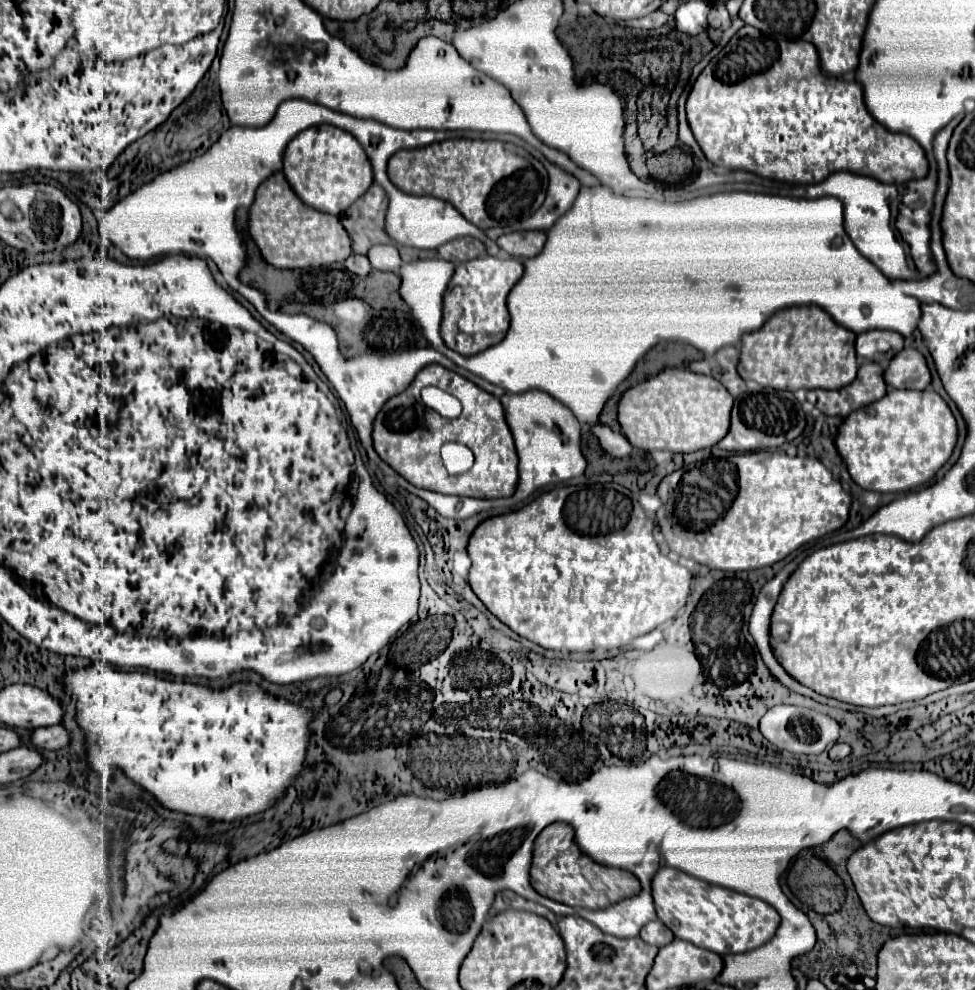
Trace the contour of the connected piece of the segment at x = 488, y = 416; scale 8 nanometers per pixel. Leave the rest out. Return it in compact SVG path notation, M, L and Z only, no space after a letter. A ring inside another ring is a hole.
M439 364L423 368L403 394L391 398L383 406L373 426L373 442L377 454L397 474L401 474L407 482L411 482L417 488L471 498L505 498L513 496L517 490L517 452L513 446L513 436L507 426L501 400L477 388L471 380ZM425 386L437 386L453 394L463 404L461 416L455 420L447 420L435 414L433 410L425 408L419 396L421 388ZM445 442L465 444L475 454L475 464L469 472L461 476L451 476L445 470L439 454Z

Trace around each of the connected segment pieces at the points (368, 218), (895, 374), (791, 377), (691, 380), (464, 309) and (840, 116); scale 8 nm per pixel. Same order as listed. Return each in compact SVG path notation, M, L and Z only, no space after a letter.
M373 184L363 198L359 198L341 214L341 224L353 238L353 252L367 254L371 246L393 244L385 232L387 206L387 192L379 184Z
M903 348L885 370L885 382L893 388L925 390L931 384L931 372L921 352Z
M819 306L787 308L773 314L761 330L743 336L737 370L743 380L755 380L765 388L775 390L843 388L855 380L859 368L855 338L855 332L839 326Z
M667 368L623 394L619 402L619 424L631 446L641 450L695 452L725 438L731 424L731 408L733 396L715 378L691 370Z
M495 256L475 258L455 268L455 274L443 296L445 302L441 322L441 336L451 350L463 356L473 356L505 338L509 328L507 296L523 276L523 270L525 268L521 260L517 258L501 260Z
M743 26L699 74L687 98L687 120L709 162L779 182L817 184L839 170L877 178L879 170L879 182L901 184L925 178L929 172L923 148L907 134L889 132L869 114L859 82L845 82L823 72L811 42L773 40L753 26Z

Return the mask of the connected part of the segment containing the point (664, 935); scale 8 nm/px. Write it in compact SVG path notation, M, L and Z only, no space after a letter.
M655 920L655 922L649 922L647 926L643 926L639 936L643 942L647 942L651 946L659 946L659 948L673 942L673 938L675 938L673 932L661 920Z

